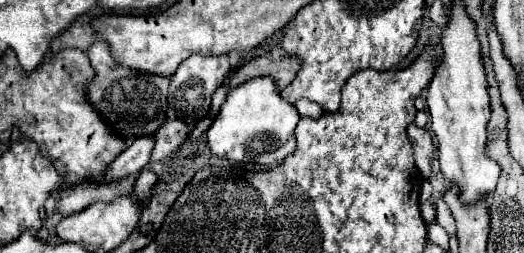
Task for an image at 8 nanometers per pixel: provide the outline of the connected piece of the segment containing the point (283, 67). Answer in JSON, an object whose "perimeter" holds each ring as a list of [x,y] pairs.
{"perimeter":[[[274,46],[274,50],[270,50],[262,56],[256,56],[250,62],[242,64],[242,68],[238,68],[232,74],[228,84],[230,84],[230,88],[236,88],[236,86],[240,86],[252,78],[270,76],[276,82],[278,90],[282,90],[294,80],[298,66],[300,66],[298,58],[290,58],[288,54],[282,54],[282,48]]]}

